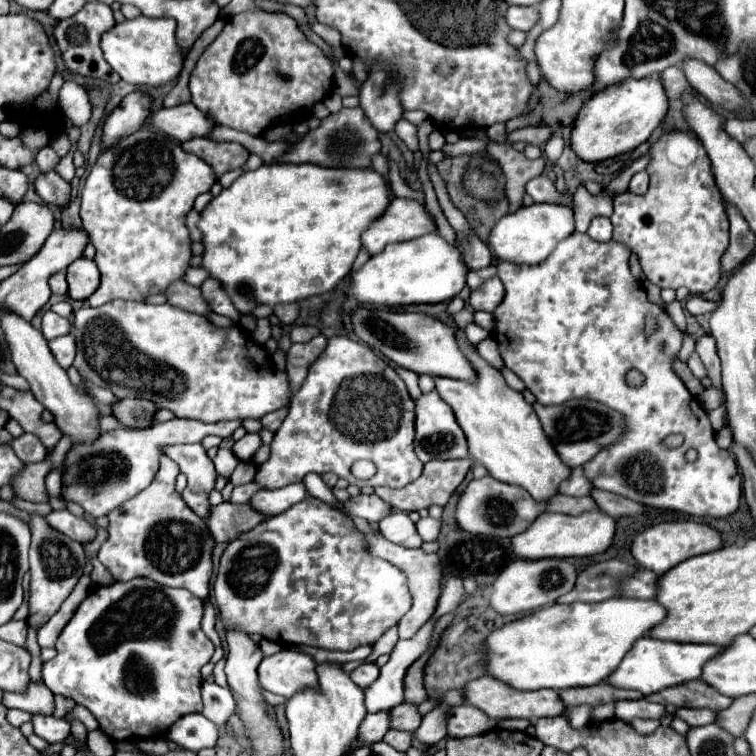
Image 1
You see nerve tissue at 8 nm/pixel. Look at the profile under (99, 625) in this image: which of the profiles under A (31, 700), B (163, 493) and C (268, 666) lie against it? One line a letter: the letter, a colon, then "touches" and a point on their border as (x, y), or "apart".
A: touches (47, 688)
B: touches (161, 584)
C: apart

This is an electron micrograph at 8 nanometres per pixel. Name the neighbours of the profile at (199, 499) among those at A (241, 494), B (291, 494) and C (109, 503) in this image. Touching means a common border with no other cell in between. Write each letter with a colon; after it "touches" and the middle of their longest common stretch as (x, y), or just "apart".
A: apart
B: apart
C: touches (178, 443)

